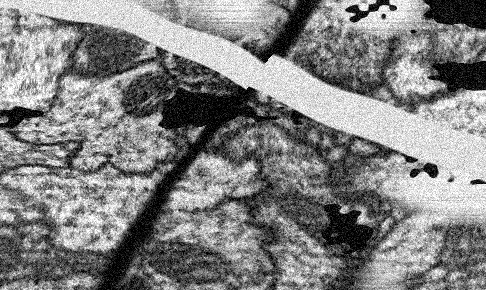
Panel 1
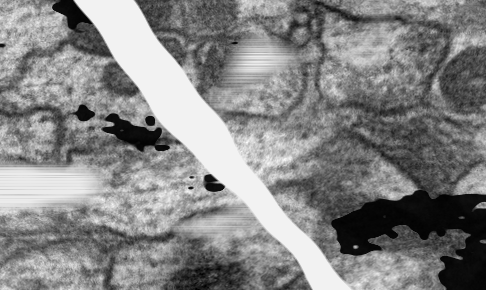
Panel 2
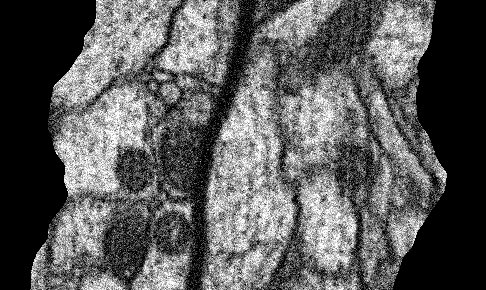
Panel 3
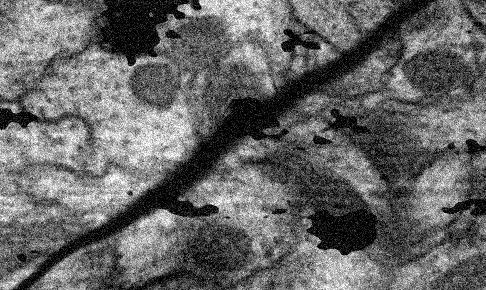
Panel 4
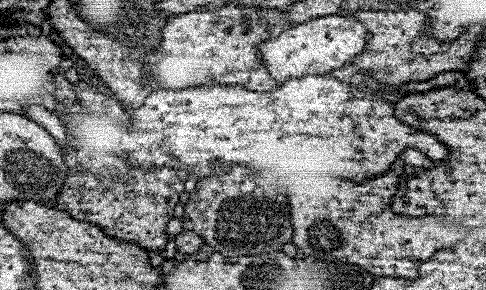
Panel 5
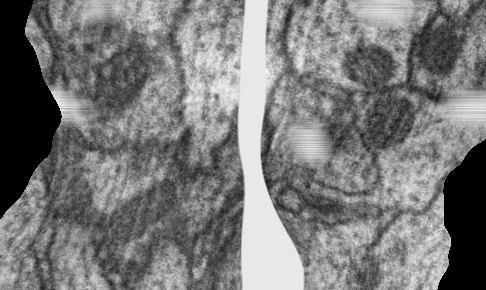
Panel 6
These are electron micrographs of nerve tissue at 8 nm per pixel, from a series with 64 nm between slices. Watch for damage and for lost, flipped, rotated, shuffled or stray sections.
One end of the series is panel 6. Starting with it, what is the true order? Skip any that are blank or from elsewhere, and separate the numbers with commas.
6, 1, 4, 2, 3, 5

